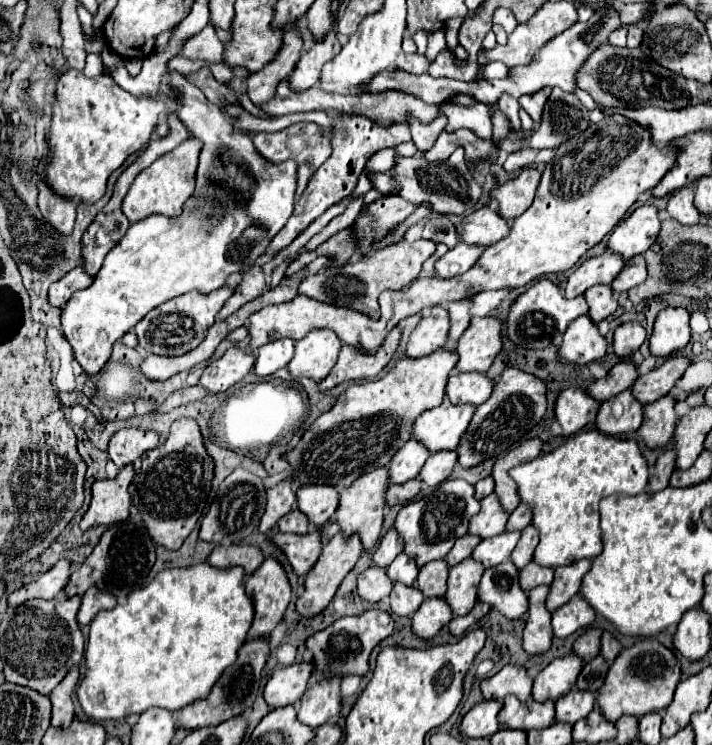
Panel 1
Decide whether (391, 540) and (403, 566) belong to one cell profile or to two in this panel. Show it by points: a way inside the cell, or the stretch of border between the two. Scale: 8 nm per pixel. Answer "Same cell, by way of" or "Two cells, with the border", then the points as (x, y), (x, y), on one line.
Two cells, with the border (387, 568), (390, 566), (390, 563), (392, 563), (392, 561), (395, 561), (398, 558), (398, 555), (401, 555), (404, 552)

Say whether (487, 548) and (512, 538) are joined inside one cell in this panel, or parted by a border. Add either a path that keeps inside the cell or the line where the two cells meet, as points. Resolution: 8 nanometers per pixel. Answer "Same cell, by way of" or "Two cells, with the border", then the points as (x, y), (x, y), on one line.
Same cell, by way of (499, 541)

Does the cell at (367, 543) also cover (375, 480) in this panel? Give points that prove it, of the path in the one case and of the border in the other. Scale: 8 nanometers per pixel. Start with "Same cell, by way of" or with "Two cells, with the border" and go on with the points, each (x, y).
Same cell, by way of (367, 542)

